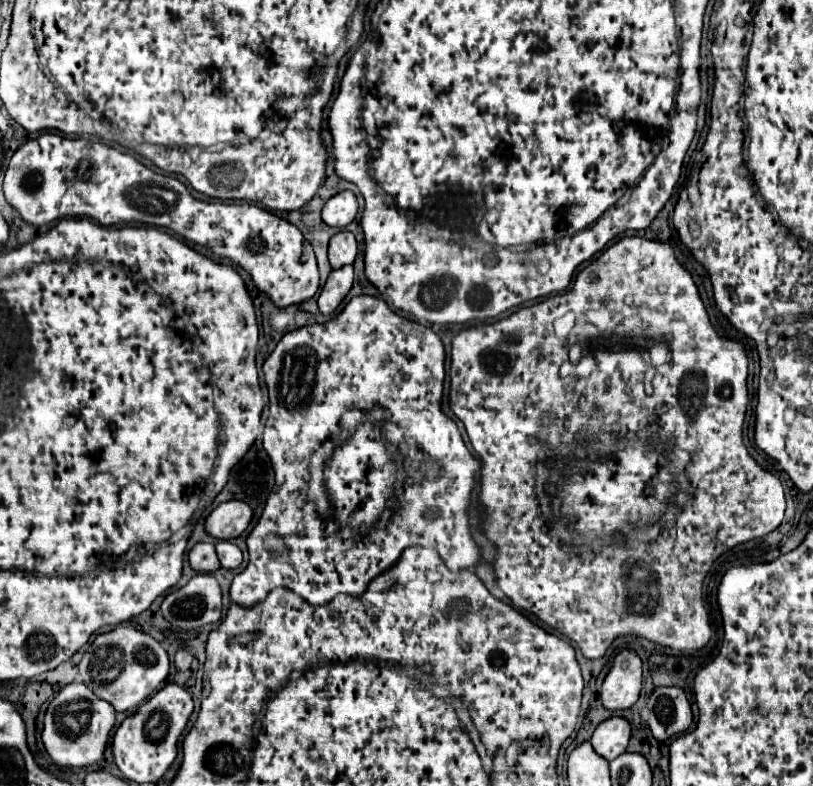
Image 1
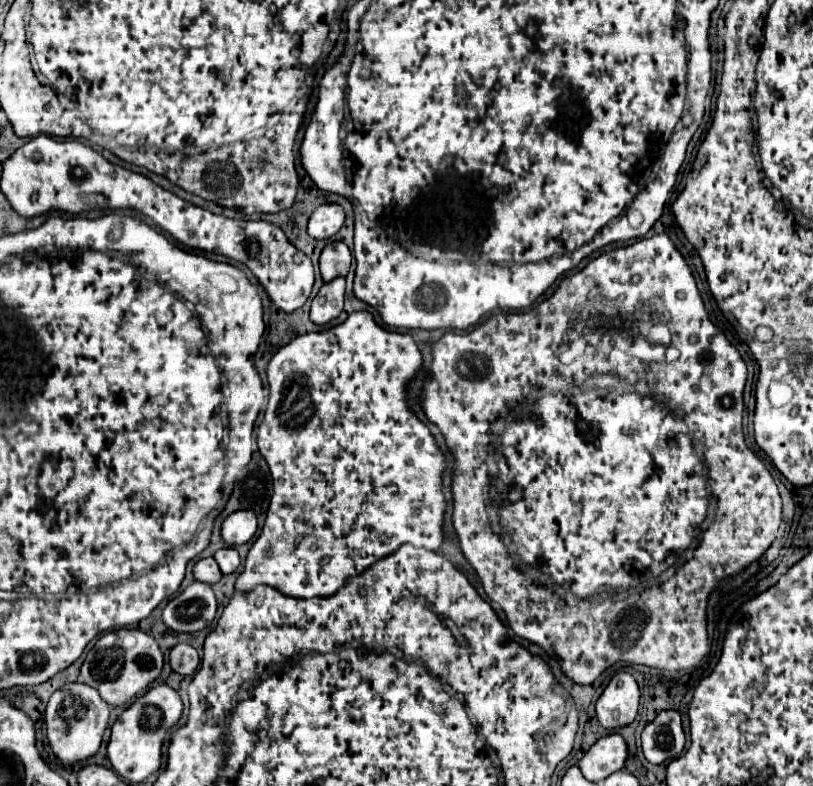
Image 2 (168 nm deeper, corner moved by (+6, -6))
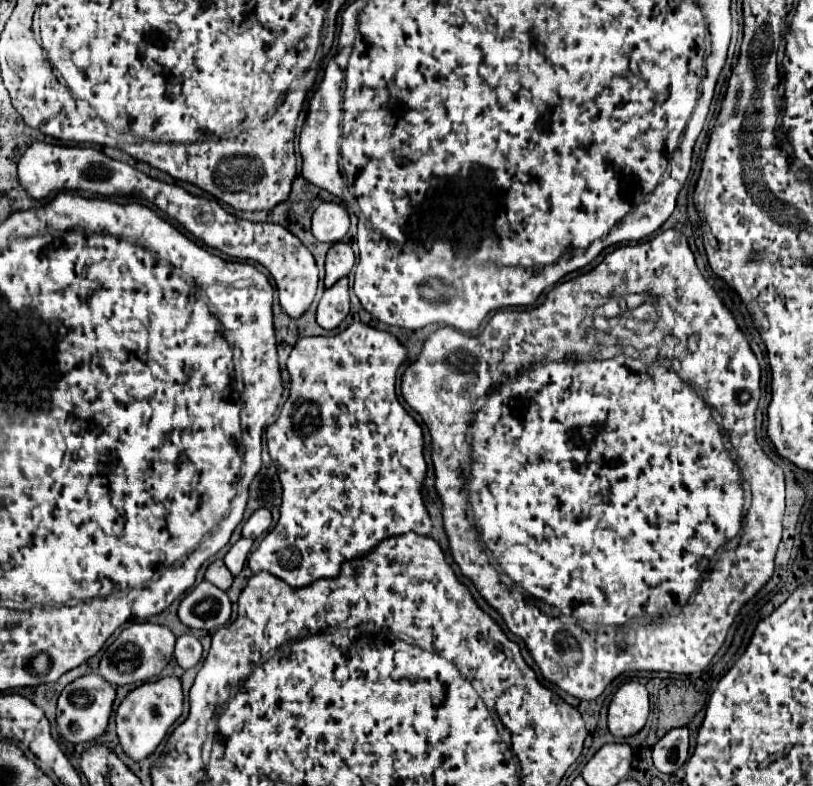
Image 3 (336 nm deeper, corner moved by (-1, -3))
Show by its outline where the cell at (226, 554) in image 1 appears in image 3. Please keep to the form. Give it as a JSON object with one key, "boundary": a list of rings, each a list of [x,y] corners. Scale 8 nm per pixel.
{"boundary":[[[241,537],[241,539],[227,551],[227,555],[225,555],[223,561],[225,561],[227,569],[229,569],[233,575],[239,575],[239,573],[241,573],[245,561],[247,561],[247,555],[249,555],[249,551],[251,551],[251,547],[253,547],[253,541]]]}

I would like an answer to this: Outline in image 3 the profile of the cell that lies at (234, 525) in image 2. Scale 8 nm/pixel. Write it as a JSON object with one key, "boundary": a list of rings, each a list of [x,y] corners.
{"boundary":[[[261,507],[261,509],[257,509],[257,511],[249,517],[249,521],[243,525],[241,535],[243,535],[243,537],[249,537],[249,539],[257,539],[257,537],[261,537],[261,535],[271,527],[271,521],[273,521],[271,511],[269,511],[267,507]]]}

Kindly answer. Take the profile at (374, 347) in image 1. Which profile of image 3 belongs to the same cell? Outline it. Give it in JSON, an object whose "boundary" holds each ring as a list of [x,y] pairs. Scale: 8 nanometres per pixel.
{"boundary":[[[363,323],[349,325],[343,333],[335,337],[303,337],[293,347],[289,359],[287,359],[287,371],[291,375],[291,395],[287,403],[281,409],[279,419],[267,429],[267,447],[271,459],[275,459],[277,473],[283,485],[283,505],[281,505],[281,517],[271,533],[265,535],[265,539],[259,543],[259,547],[249,557],[249,567],[253,573],[267,571],[275,577],[283,579],[291,587],[305,587],[313,583],[315,579],[323,577],[335,577],[341,569],[343,561],[349,561],[353,557],[367,555],[373,547],[379,545],[385,537],[395,537],[407,531],[415,531],[419,535],[429,535],[431,531],[431,519],[421,499],[421,485],[427,473],[427,465],[423,459],[423,431],[417,425],[417,421],[403,409],[403,405],[397,401],[395,395],[395,379],[399,365],[407,359],[407,349],[387,331],[377,331]]]}

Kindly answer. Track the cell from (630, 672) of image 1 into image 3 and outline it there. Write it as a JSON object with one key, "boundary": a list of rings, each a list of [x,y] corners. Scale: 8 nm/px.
{"boundary":[[[629,681],[619,687],[609,705],[609,733],[613,737],[637,735],[649,717],[649,697],[645,685]]]}

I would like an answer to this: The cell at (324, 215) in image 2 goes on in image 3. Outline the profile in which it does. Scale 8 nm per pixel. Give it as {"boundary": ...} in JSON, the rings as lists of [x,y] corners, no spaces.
{"boundary":[[[321,203],[313,213],[315,237],[323,243],[337,243],[349,231],[349,215],[337,203]]]}

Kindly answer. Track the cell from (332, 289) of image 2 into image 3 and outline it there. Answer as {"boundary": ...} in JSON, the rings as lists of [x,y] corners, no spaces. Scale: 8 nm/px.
{"boundary":[[[343,277],[333,287],[325,289],[319,307],[317,307],[317,323],[323,329],[335,329],[349,313],[349,291],[347,279]]]}

